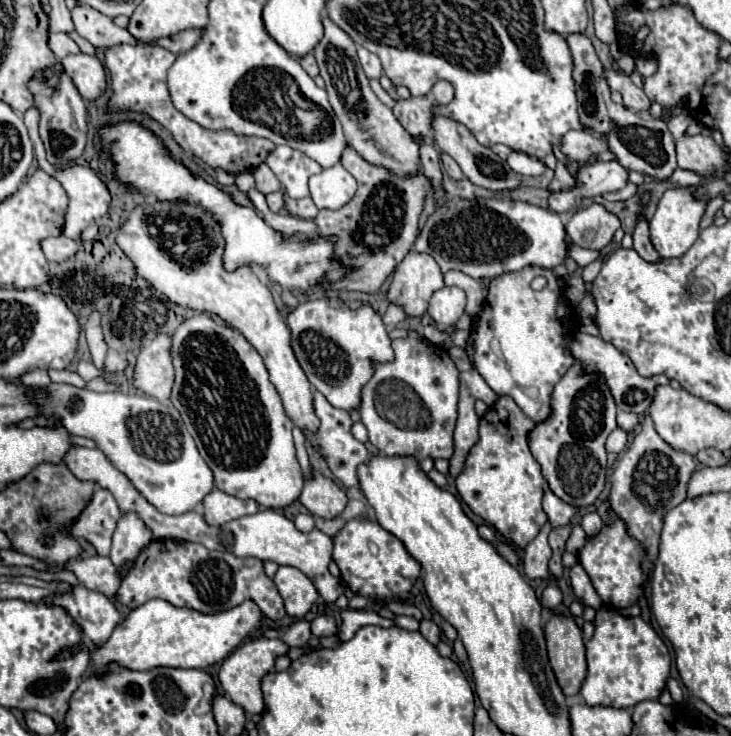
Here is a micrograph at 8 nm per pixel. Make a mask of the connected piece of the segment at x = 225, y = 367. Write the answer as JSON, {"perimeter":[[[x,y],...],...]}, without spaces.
{"perimeter":[[[198,314],[184,320],[170,338],[170,356],[176,368],[176,382],[170,400],[192,434],[200,456],[214,472],[216,486],[236,498],[252,498],[266,508],[286,508],[296,502],[304,488],[304,476],[296,460],[292,440],[294,424],[288,420],[282,400],[268,380],[268,370],[256,348],[238,330],[226,326],[224,322],[216,322],[208,314]]]}

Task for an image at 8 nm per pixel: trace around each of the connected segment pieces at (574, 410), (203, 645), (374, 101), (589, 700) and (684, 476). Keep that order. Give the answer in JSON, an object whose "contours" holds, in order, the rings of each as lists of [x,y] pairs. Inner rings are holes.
{"contours":[[[[572,364],[572,368],[562,376],[556,384],[550,398],[550,416],[546,420],[536,422],[536,426],[528,432],[528,446],[536,462],[542,466],[542,476],[546,478],[550,490],[570,506],[590,506],[598,500],[600,492],[606,486],[606,438],[618,426],[616,424],[616,404],[602,376],[588,376],[580,370],[580,364]]],[[[154,598],[132,610],[124,624],[114,630],[110,640],[90,652],[90,674],[106,672],[110,662],[120,662],[132,670],[152,670],[158,666],[206,668],[224,660],[260,626],[262,618],[264,614],[254,600],[244,600],[242,604],[218,614],[202,614],[192,608],[178,608],[166,600]]],[[[322,14],[324,22],[324,38],[314,48],[314,56],[320,66],[320,76],[326,80],[328,100],[344,128],[344,136],[348,144],[370,164],[384,166],[388,172],[396,176],[410,176],[420,172],[420,142],[398,122],[394,112],[380,104],[378,96],[372,92],[370,82],[360,68],[360,60],[356,56],[354,40],[336,26],[328,14]]],[[[612,608],[596,612],[596,632],[586,642],[588,676],[580,694],[588,706],[632,708],[644,700],[658,700],[670,676],[670,652],[664,640],[640,616],[622,616]]],[[[648,412],[642,414],[640,424],[642,424],[642,430],[636,434],[636,438],[628,446],[628,450],[618,458],[616,470],[612,474],[610,502],[612,502],[612,512],[620,520],[624,520],[628,534],[642,544],[642,548],[644,548],[642,572],[648,576],[652,572],[652,566],[658,556],[660,516],[664,516],[664,512],[672,510],[676,504],[686,500],[686,484],[688,484],[696,464],[694,464],[692,456],[688,456],[684,452],[676,452],[674,448],[668,448],[668,444],[664,444],[664,440],[660,440],[660,436],[656,434],[656,430],[652,426],[652,418],[648,416]],[[644,458],[646,458],[646,468],[640,468],[640,462]],[[658,464],[664,466],[670,474],[666,484],[656,480],[656,466]]]]}

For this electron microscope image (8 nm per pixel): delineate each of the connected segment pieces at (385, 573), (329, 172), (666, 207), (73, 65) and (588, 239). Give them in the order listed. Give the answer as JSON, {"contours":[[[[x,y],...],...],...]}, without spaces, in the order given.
{"contours":[[[[350,520],[334,538],[334,562],[342,572],[342,580],[354,594],[374,598],[394,598],[410,592],[420,574],[420,564],[410,556],[404,544],[384,530],[378,522]]],[[[342,164],[324,168],[320,174],[314,174],[310,178],[310,194],[318,208],[328,208],[328,210],[342,208],[352,200],[356,188],[358,184],[354,176]]],[[[672,188],[672,190],[666,190],[660,204],[658,204],[658,208],[656,208],[656,214],[650,220],[650,240],[652,240],[656,252],[662,258],[680,258],[680,256],[684,256],[686,250],[698,238],[700,218],[702,218],[702,214],[706,210],[706,202],[694,200],[692,198],[694,190],[696,188]]],[[[68,54],[62,64],[86,102],[94,102],[106,90],[106,70],[96,56]]],[[[600,204],[582,208],[566,224],[566,232],[570,240],[576,246],[590,250],[606,248],[618,228],[620,228],[620,220],[614,214],[606,212]]]]}

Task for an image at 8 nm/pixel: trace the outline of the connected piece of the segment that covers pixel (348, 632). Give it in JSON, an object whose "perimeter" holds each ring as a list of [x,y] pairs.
{"perimeter":[[[346,610],[344,614],[340,614],[340,618],[342,618],[342,626],[338,632],[340,640],[350,640],[356,634],[356,628],[362,628],[368,624],[384,626],[384,628],[390,628],[394,624],[394,620],[382,618],[378,612],[372,612],[372,610]]]}

